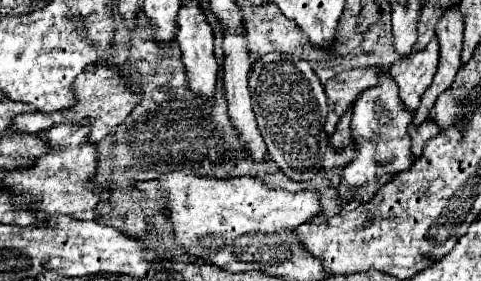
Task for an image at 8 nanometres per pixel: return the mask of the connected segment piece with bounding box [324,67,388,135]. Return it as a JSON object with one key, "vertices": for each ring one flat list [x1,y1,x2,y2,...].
{"vertices":[[356,67,350,71,342,71,336,77,332,77,326,85,326,97,328,97,328,119,326,119,326,133,332,135,336,131,336,123,344,115,344,111,356,101,356,97,378,83,378,75,388,73,388,67]]}

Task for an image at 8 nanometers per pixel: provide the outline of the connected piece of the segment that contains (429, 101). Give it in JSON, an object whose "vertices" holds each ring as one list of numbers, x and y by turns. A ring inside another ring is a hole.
{"vertices":[[456,3,444,11,444,15,440,17,440,21,436,25,436,35,440,39,440,65,438,65,432,85,422,95,420,107,416,109,416,115,412,121,414,125,420,125,426,121,436,97,452,85,454,73,458,73,458,69,462,65,462,59,460,59,462,31,464,31,464,15,460,13,458,3]]}

